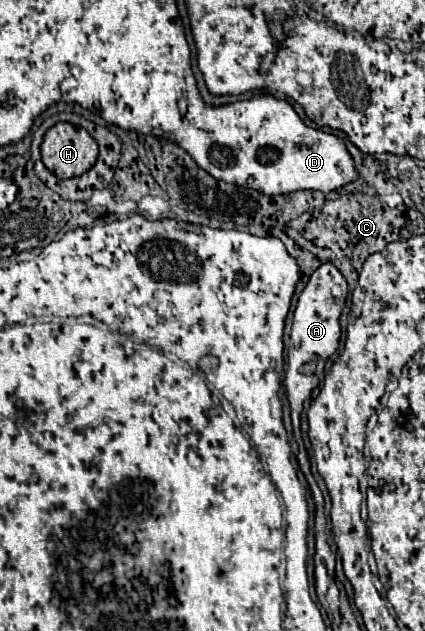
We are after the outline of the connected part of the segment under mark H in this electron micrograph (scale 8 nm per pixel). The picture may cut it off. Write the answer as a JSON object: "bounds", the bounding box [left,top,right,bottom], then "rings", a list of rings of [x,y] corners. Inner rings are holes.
{"bounds":[41,122,97,180],"rings":[[[59,122],[43,138],[41,160],[61,180],[81,176],[97,160],[97,142],[85,128]]]}

